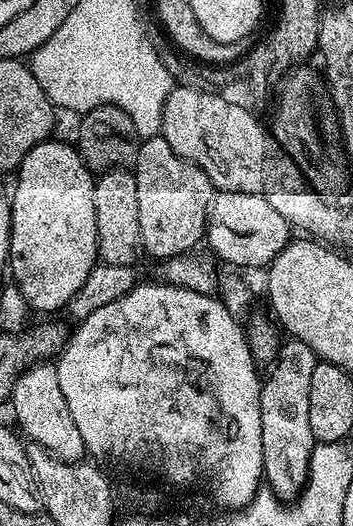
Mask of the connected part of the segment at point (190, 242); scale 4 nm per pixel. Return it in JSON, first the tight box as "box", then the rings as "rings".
{"box":[133,134,217,261],"rings":[[[162,134],[140,142],[133,170],[137,181],[137,218],[141,224],[144,252],[148,256],[152,255],[155,261],[194,252],[198,248],[195,246],[204,242],[207,233],[207,214],[211,211],[211,203],[217,194],[217,188],[209,181],[207,174],[189,160],[173,153],[173,145],[169,145],[169,141],[165,141]]]}

